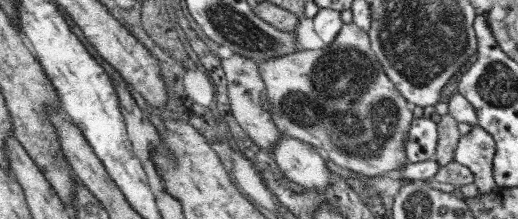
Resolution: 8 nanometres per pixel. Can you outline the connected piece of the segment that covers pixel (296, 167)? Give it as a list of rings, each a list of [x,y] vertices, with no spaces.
[[[282,134],[273,147],[273,158],[281,172],[295,184],[311,190],[323,190],[331,183],[326,161],[314,146]]]

